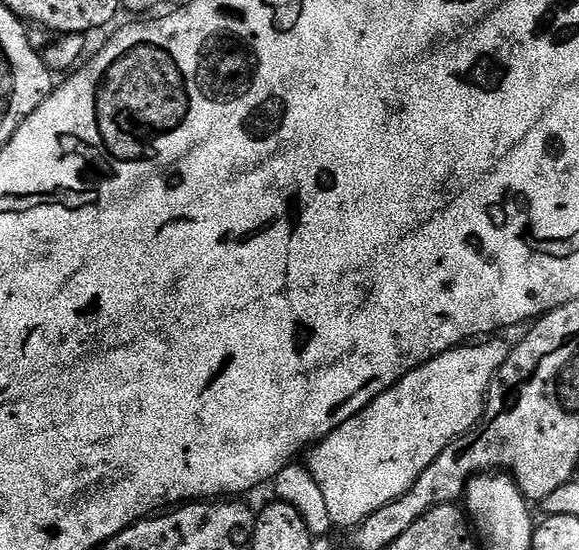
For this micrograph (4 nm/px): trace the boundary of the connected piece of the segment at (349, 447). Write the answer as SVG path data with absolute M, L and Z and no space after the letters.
M478 340L473 344L463 344L428 360L398 381L391 390L386 390L379 398L372 400L352 420L344 420L327 438L321 439L309 451L308 467L320 484L325 503L335 527L343 526L347 532L353 531L372 512L380 512L400 496L404 496L420 480L424 468L444 452L457 438L464 436L482 420L486 411L486 398L490 394L490 383L498 374L498 369L506 362L511 347L494 340Z

